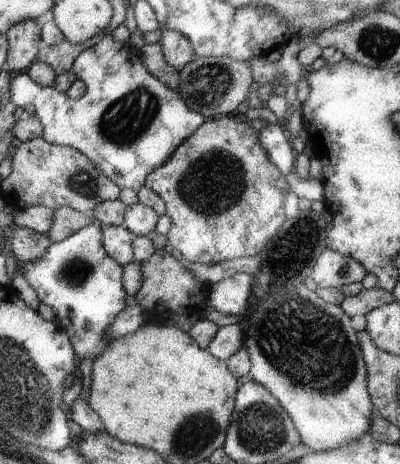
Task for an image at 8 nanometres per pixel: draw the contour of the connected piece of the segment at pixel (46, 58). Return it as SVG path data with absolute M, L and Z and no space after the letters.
M103 32L95 35L94 40L90 40L90 42L85 41L73 44L65 39L61 44L42 47L38 54L38 61L48 64L56 75L68 73L74 66L74 60L96 40L100 40L103 35Z

